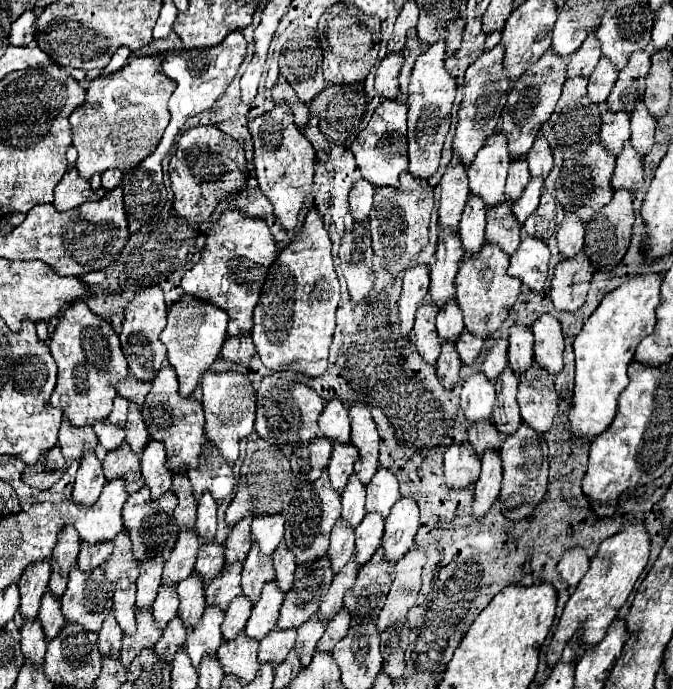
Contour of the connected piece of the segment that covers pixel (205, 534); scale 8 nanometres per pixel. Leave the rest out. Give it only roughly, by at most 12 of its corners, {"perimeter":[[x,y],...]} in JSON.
{"perimeter":[[199,500],[195,530],[203,542],[215,538],[217,502]]}

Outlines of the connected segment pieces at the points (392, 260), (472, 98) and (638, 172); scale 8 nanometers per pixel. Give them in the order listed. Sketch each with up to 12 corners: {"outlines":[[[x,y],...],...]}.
{"outlines":[[[401,174],[377,188],[369,226],[391,274],[427,244],[433,192]],[[501,44],[465,72],[453,156],[469,166],[501,124]],[[625,142],[611,186],[637,192],[643,186],[643,158]]]}

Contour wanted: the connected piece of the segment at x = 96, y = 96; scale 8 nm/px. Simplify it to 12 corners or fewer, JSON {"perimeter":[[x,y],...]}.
{"perimeter":[[159,56],[89,82],[69,122],[79,176],[159,144],[175,84]]}

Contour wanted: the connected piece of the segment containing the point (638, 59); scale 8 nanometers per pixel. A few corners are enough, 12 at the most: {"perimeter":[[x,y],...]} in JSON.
{"perimeter":[[635,50],[607,98],[611,112],[633,112],[651,60]]}

